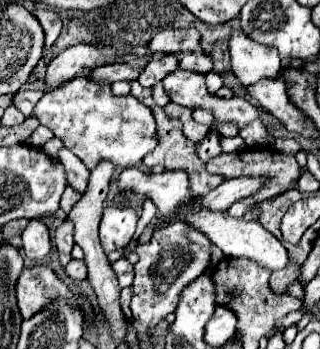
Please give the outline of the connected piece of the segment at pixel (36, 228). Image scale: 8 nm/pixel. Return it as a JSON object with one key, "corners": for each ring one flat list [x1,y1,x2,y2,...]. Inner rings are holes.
{"corners":[[34,218,28,222,26,230,22,232,24,240,24,252,28,258,40,260,50,252,50,232,48,226,42,222,42,218]]}

